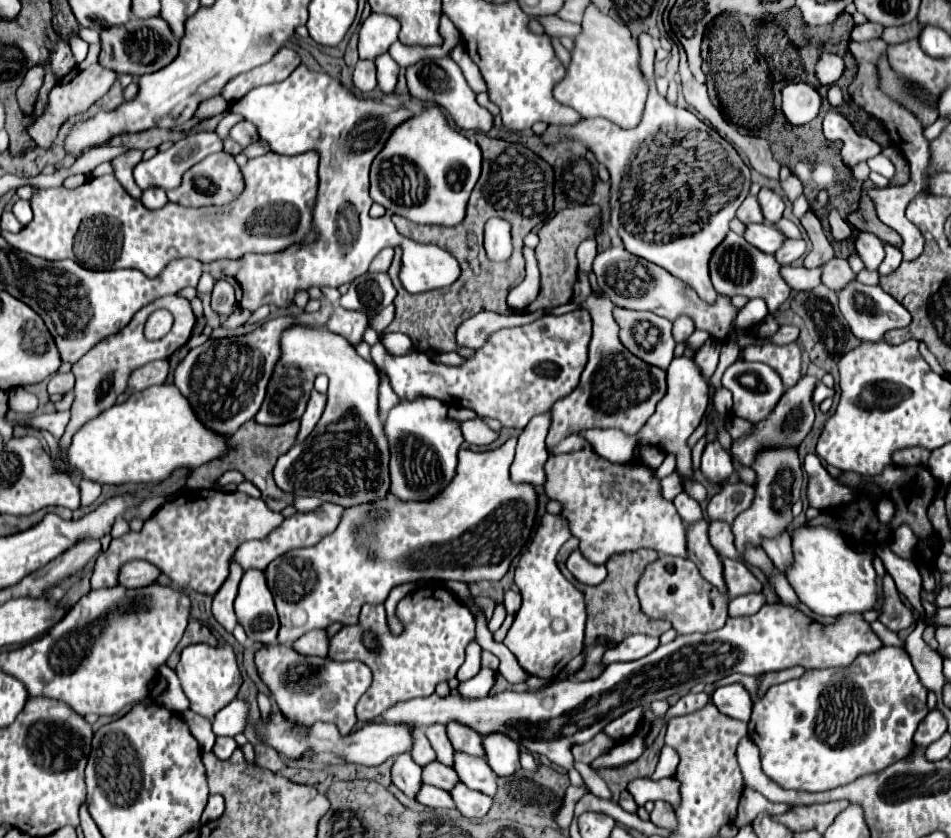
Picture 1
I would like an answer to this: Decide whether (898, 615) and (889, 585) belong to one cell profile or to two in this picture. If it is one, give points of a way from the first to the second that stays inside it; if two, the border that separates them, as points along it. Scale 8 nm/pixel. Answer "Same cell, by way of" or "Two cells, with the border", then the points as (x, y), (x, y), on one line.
Same cell, by way of (894, 600)

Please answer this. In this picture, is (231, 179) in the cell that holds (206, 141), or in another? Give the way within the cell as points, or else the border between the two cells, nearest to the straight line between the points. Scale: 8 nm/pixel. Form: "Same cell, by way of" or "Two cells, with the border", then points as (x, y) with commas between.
Two cells, with the border (166, 191), (180, 187), (183, 174), (189, 168), (198, 164), (207, 156), (223, 151)

